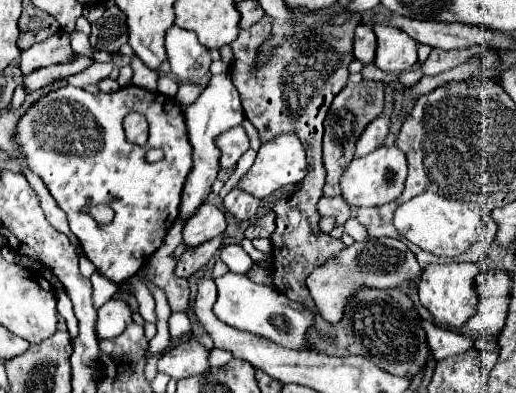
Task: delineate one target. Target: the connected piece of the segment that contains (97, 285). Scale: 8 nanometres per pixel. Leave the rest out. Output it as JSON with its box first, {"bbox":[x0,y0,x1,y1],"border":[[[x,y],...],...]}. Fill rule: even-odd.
{"bbox":[91,271,117,307],"border":[[[97,271],[91,275],[91,283],[93,283],[93,301],[95,301],[95,307],[101,307],[105,303],[105,295],[117,293],[117,285],[111,283],[107,277],[103,277]]]}

